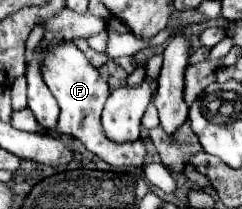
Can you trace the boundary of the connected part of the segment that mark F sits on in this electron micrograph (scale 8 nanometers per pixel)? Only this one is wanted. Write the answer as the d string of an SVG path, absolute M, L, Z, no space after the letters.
M62 42L58 46L48 48L44 56L44 64L42 64L42 74L44 74L44 82L48 84L50 92L54 94L60 106L60 118L52 132L80 140L86 146L86 150L90 150L94 156L98 156L100 160L112 166L134 166L134 168L144 166L148 150L142 138L134 142L126 142L126 144L116 144L108 140L106 134L102 132L100 114L110 94L110 86L108 86L108 80L98 74L98 70L86 60L86 56L76 48L74 42Z

